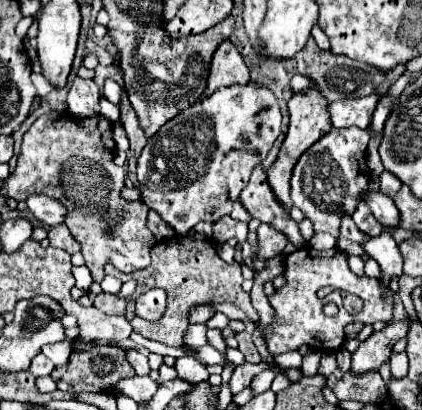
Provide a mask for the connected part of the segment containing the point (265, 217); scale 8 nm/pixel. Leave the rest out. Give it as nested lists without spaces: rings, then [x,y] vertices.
[[[256,165],[252,171],[252,177],[248,181],[248,187],[240,193],[242,205],[250,211],[254,219],[260,219],[262,223],[272,223],[272,227],[280,227],[280,231],[290,235],[290,243],[300,249],[306,247],[306,241],[300,233],[298,221],[290,217],[290,209],[286,209],[274,195],[268,175],[262,165]]]

